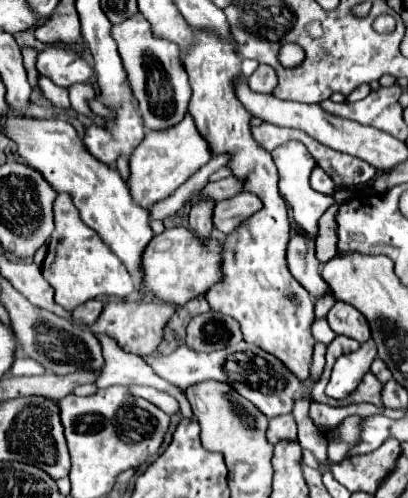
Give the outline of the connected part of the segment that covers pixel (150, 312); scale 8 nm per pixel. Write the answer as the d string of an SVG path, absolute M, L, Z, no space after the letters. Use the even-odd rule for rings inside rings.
M113 301L113 303L105 305L101 319L97 319L97 323L93 323L91 329L95 333L105 333L105 335L113 337L129 353L137 353L137 355L153 353L159 347L159 343L163 339L163 329L175 311L177 311L177 305L171 305L171 303L157 305L157 303Z

